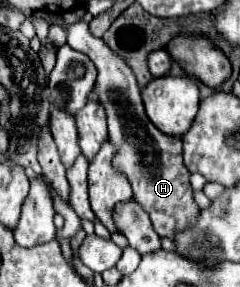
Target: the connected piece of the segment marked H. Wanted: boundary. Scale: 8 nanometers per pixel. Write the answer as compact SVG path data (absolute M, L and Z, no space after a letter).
M76 22L68 26L68 42L72 50L84 52L98 68L98 80L94 92L108 114L108 136L114 146L118 146L118 158L114 166L122 170L132 184L134 200L144 206L150 214L152 226L160 236L174 238L174 232L192 226L198 216L198 204L192 198L190 174L182 162L182 142L176 136L160 132L146 116L144 104L140 98L140 86L130 74L130 68L118 54L114 54L102 38L96 38L88 30L88 22Z

